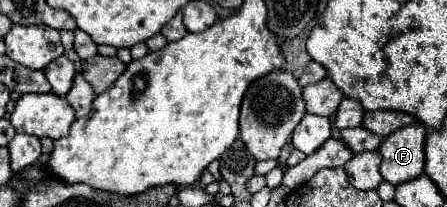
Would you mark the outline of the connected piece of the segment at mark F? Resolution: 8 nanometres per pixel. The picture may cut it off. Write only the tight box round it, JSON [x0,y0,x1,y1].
[380,124,426,186]

